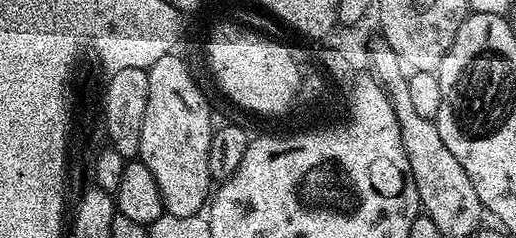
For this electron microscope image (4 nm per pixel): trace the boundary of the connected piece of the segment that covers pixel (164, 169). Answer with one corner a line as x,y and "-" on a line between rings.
179,55
159,57
155,65
147,68
149,92
147,109
143,113
143,129
139,129
137,154
139,162
151,169
151,177
155,177
159,185
165,214
191,219
200,216
211,199
207,153
211,150
215,122
196,77

